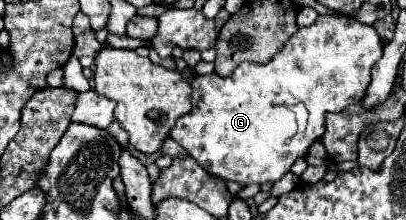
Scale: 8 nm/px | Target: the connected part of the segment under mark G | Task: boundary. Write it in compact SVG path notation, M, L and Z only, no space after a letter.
M318 16L312 26L300 28L268 64L242 62L228 78L218 74L192 78L192 110L176 121L170 136L212 176L240 184L276 182L322 138L328 112L342 112L364 98L370 70L380 60L382 48L382 38L372 26L342 16Z

